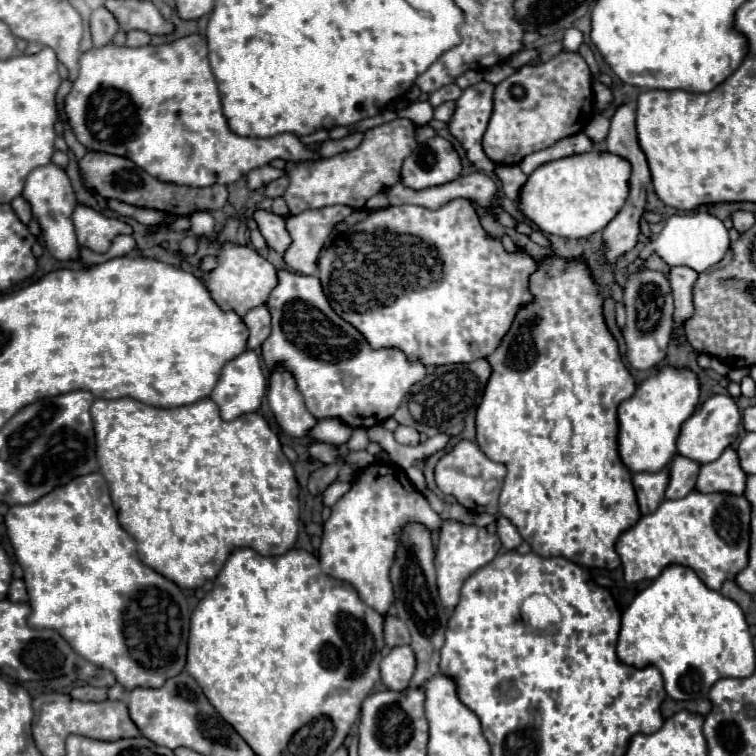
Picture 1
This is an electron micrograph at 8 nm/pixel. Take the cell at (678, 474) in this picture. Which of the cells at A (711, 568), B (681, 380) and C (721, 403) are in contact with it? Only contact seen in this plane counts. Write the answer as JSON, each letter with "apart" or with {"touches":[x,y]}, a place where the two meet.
{"A":{"touches":[680,497]},"B":{"touches":[671,460]},"C":{"touches":[689,457]}}

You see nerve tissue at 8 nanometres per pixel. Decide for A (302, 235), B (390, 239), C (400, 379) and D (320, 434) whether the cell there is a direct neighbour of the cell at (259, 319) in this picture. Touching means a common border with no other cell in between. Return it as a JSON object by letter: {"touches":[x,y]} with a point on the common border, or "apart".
{"A":"apart","B":"apart","C":{"touches":[270,326]},"D":"apart"}

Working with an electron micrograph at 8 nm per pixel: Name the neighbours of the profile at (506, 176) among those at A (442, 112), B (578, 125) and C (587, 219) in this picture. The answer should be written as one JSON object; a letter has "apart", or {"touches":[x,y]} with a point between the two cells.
{"A":"apart","B":{"touches":[507,164]},"C":{"touches":[520,187]}}

